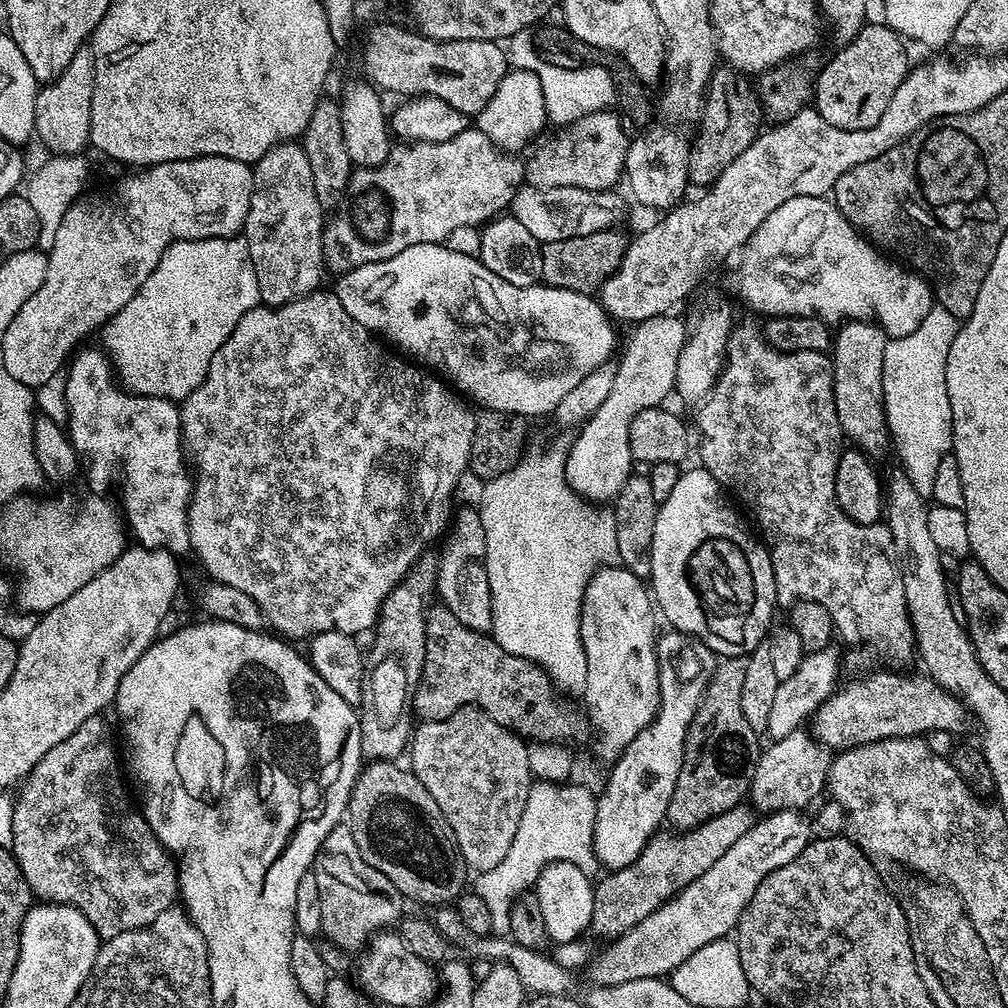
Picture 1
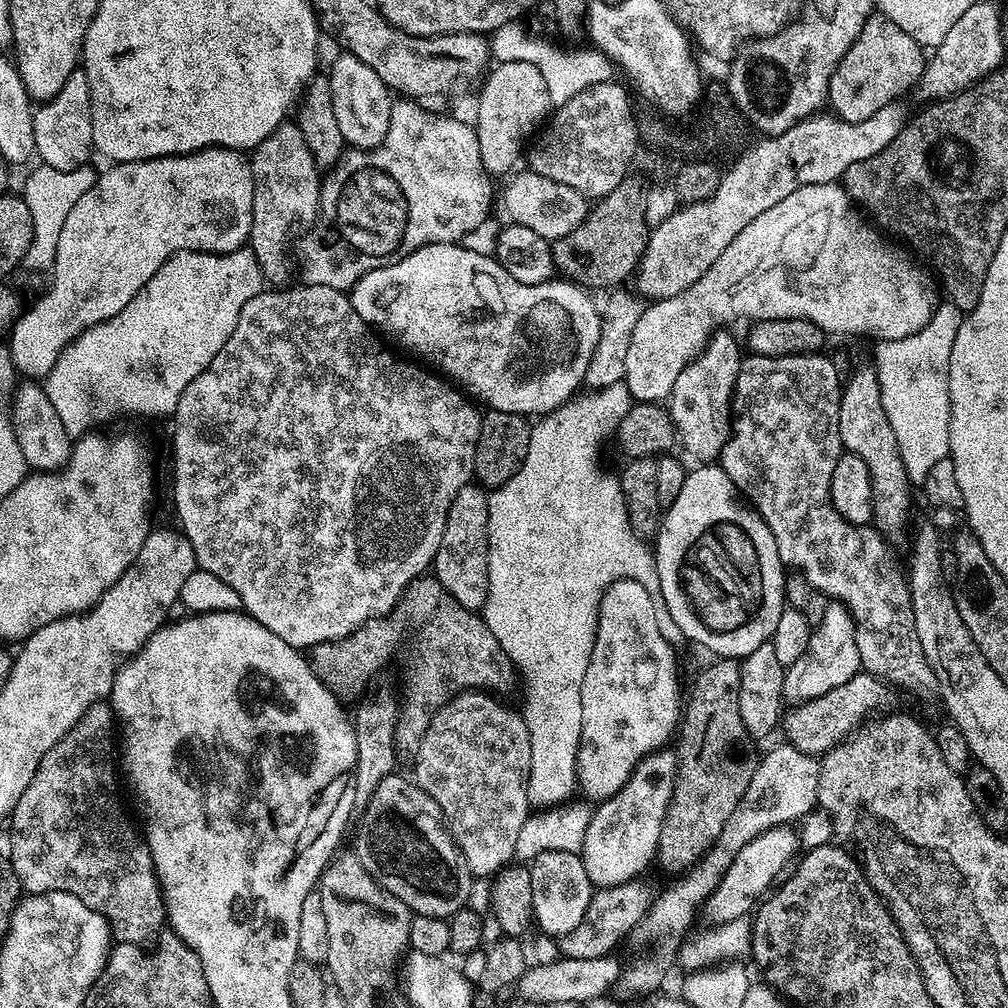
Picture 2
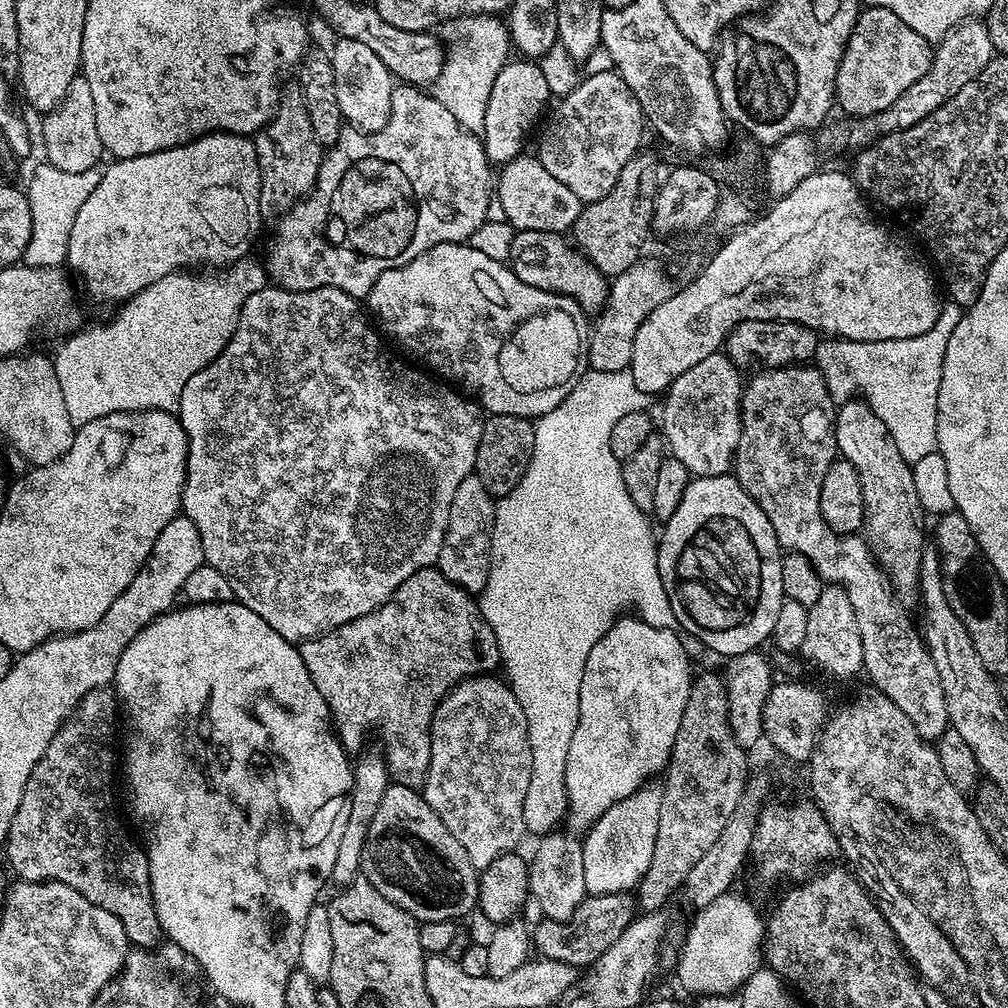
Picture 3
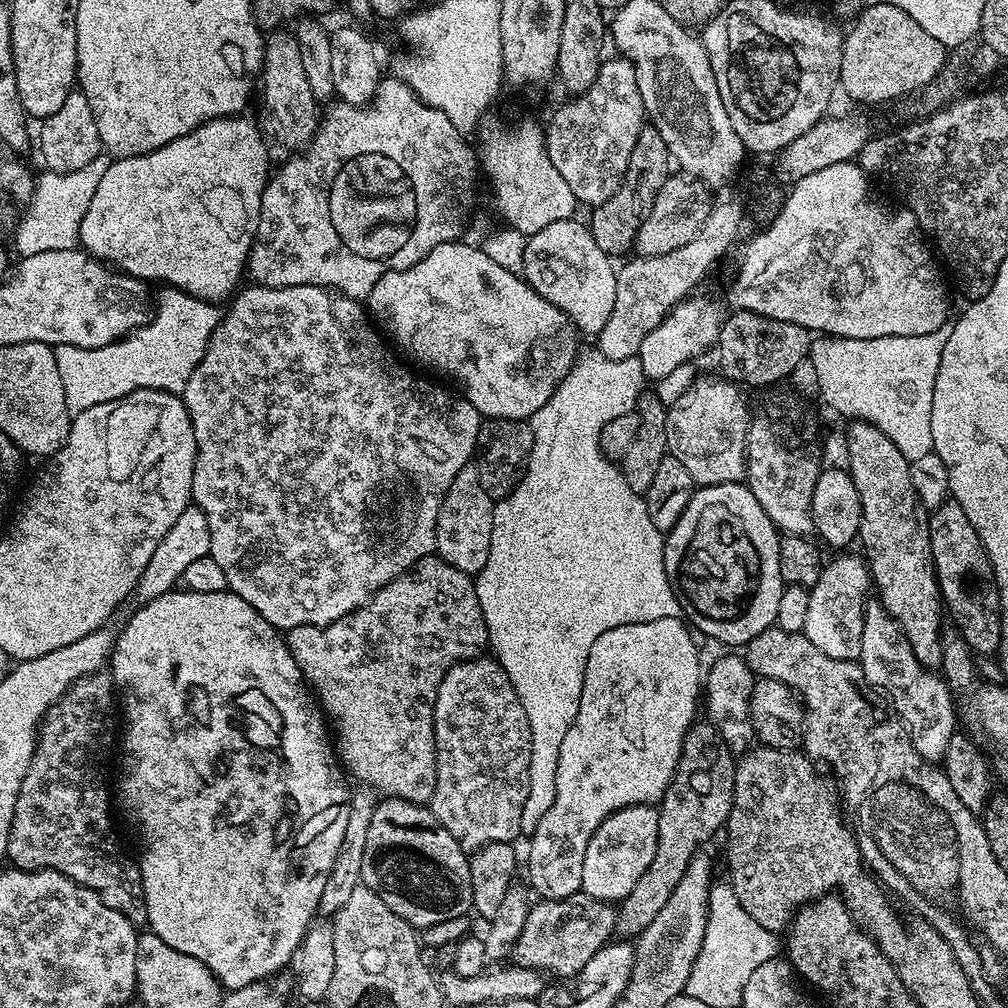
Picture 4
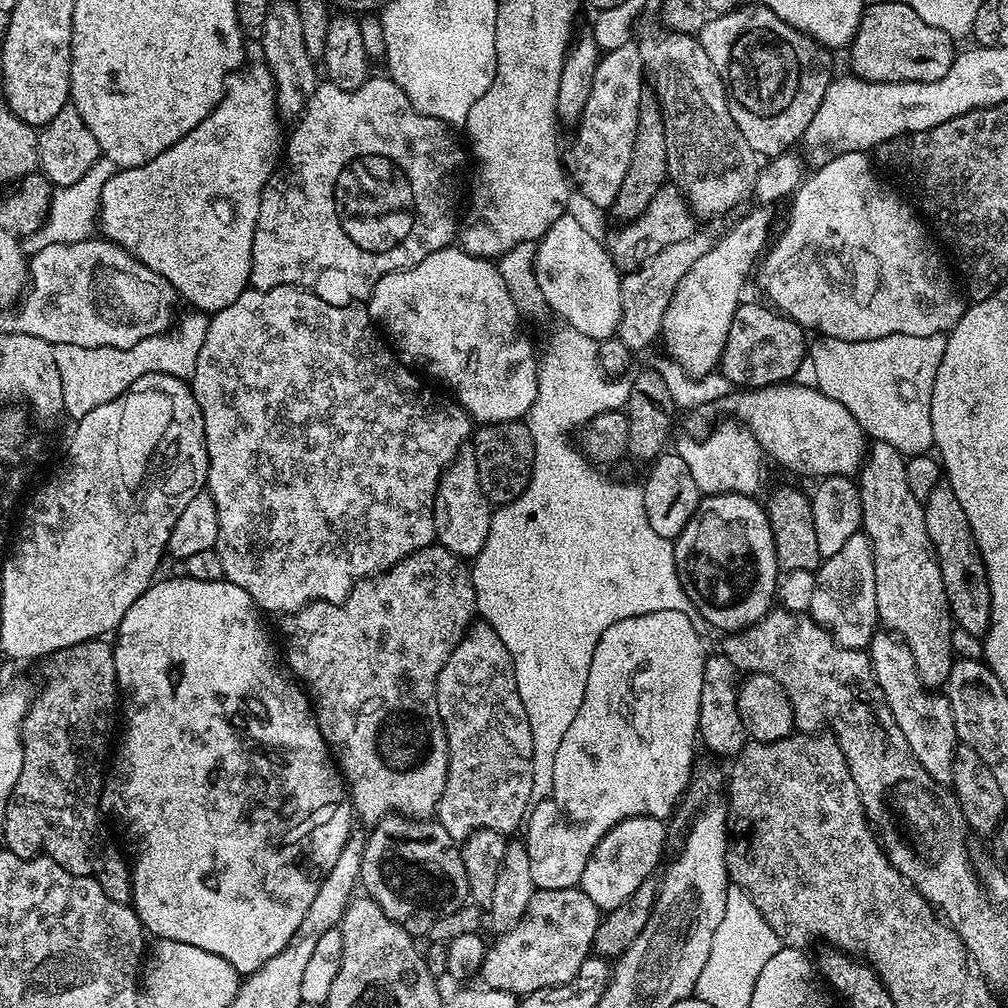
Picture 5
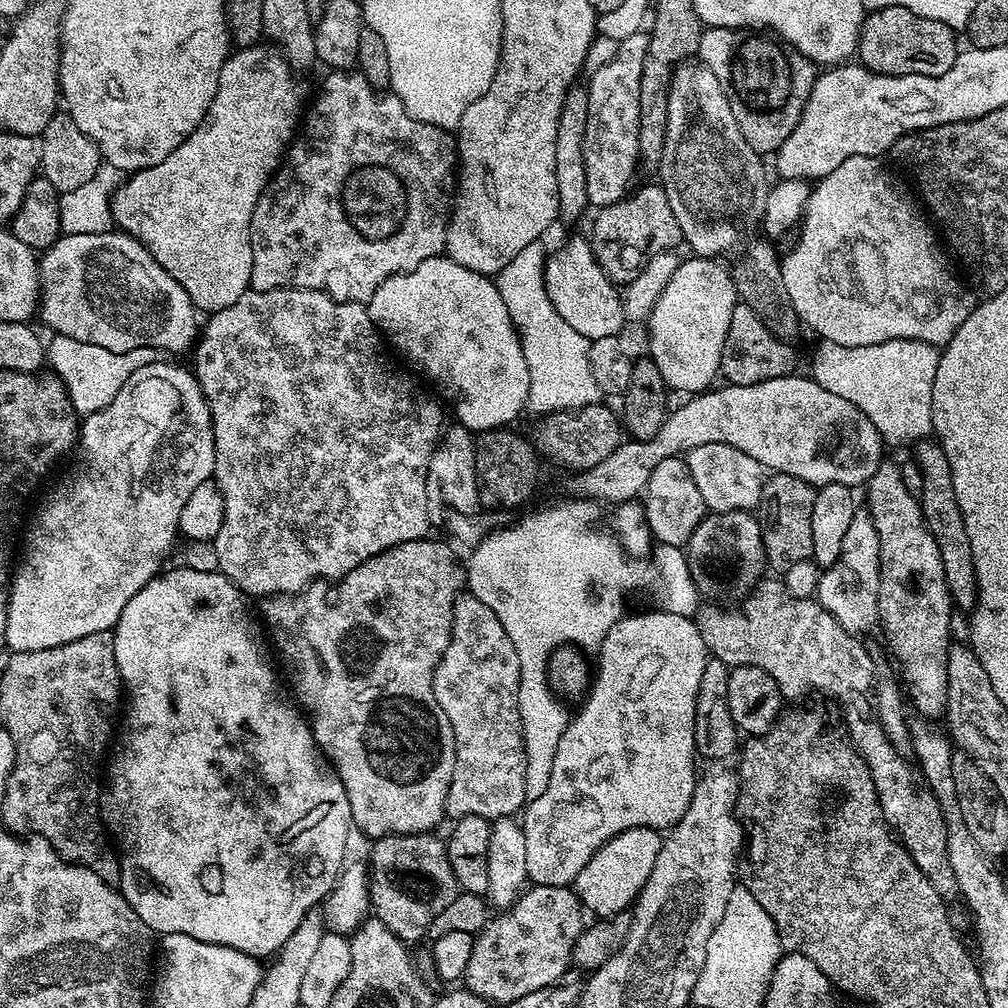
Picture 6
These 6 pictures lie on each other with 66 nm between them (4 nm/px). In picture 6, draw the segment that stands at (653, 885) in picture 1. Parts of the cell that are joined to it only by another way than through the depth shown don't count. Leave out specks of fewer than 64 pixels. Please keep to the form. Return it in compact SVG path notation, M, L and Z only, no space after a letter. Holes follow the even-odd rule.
M532 884L511 908L501 911L500 917L493 919L484 931L475 937L473 956L463 976L467 991L478 994L489 1005L507 1006L533 990L542 990L551 984L559 985L564 971L572 964L572 951L586 927L586 909L579 896L571 887Z

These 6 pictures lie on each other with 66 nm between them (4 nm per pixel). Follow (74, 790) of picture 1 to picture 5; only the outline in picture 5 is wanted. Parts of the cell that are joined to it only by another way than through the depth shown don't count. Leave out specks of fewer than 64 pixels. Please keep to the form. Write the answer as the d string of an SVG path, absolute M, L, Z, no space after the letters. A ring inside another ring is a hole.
M104 638L87 640L55 653L47 664L48 681L37 696L35 693L31 697L20 727L24 747L22 774L18 774L18 782L6 806L6 818L2 822L3 847L23 860L33 860L41 854L49 856L67 872L97 880L106 898L131 905L132 869L129 861L124 861L123 854L112 845L108 837L109 825L100 811L100 789L104 787L106 765L110 760L108 743L112 740L112 727L118 724L118 689L112 644Z

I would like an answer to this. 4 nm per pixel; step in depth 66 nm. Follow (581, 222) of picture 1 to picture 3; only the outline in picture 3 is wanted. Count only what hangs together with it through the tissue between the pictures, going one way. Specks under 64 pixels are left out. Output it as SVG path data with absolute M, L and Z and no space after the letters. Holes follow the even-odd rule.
M521 154L503 165L498 172L498 183L494 188L495 195L500 200L503 219L516 230L542 230L543 232L567 233L578 218L582 207L580 201L569 190L562 186L554 174L546 171L546 166L535 155Z

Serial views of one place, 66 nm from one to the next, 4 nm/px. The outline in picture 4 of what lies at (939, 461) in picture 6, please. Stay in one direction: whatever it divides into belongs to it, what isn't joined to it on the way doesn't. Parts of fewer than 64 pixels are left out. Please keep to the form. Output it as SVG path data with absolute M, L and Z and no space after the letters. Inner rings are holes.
M949 498L944 504L928 513L930 550L936 567L936 581L940 583L943 607L952 615L955 631L968 644L977 657L995 657L1000 650L1002 614L996 579L990 566L990 558L974 530L966 510Z

